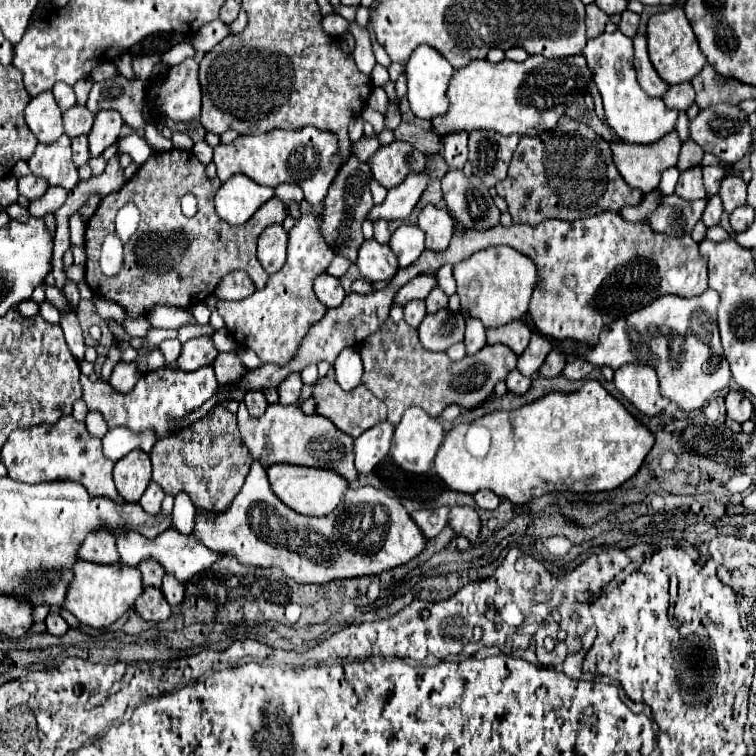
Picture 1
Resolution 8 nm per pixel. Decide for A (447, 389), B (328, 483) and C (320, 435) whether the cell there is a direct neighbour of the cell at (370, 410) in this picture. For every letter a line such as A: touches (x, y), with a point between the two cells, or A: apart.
A: touches (377, 398)
B: apart
C: touches (335, 424)

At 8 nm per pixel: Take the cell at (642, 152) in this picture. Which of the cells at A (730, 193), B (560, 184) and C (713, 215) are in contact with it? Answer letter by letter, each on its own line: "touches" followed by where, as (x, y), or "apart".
A: apart
B: touches (619, 171)
C: apart

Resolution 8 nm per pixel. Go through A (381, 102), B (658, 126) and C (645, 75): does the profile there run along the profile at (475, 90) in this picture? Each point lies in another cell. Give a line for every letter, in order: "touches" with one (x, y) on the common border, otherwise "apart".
A: apart
B: touches (589, 66)
C: apart

